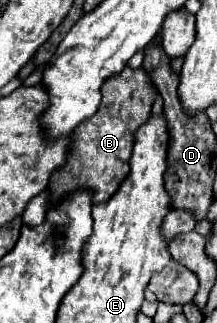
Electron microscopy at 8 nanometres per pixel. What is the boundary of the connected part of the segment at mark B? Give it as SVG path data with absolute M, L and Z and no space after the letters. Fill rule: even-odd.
M124 68L118 76L110 78L102 86L102 102L98 112L84 120L72 134L72 148L66 164L52 174L48 190L50 190L50 206L60 202L64 194L72 194L72 190L92 190L92 204L100 204L108 200L114 190L120 186L124 176L130 172L130 154L134 146L134 132L140 124L148 120L152 112L152 102L156 98L156 88L150 76L144 70Z

